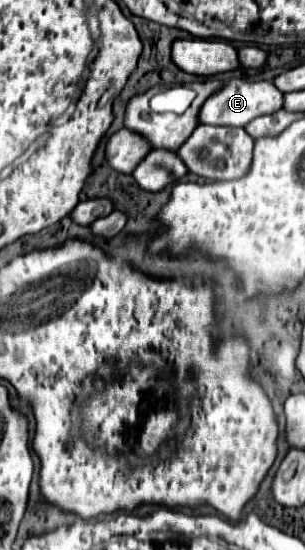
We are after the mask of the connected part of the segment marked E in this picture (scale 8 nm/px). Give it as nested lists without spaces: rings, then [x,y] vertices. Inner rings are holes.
[[[230,79],[220,91],[216,91],[202,107],[200,121],[208,125],[230,125],[230,127],[246,127],[252,119],[262,115],[272,115],[284,107],[284,93],[270,81],[248,83],[242,79]]]

